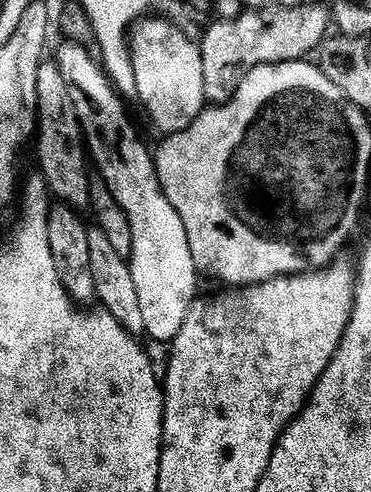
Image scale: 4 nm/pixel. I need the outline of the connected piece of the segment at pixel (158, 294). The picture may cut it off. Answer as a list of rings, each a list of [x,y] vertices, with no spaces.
[[[63,45],[57,64],[83,128],[86,152],[93,165],[95,160],[98,176],[107,184],[128,219],[129,231],[133,235],[129,266],[133,284],[137,287],[141,319],[144,320],[143,333],[155,341],[170,343],[181,331],[187,313],[197,299],[195,292],[201,280],[189,251],[185,223],[181,223],[181,215],[177,215],[173,203],[169,203],[159,186],[152,150],[147,150],[146,143],[139,138],[134,123],[127,118],[122,99],[91,58],[90,51],[83,45]]]

